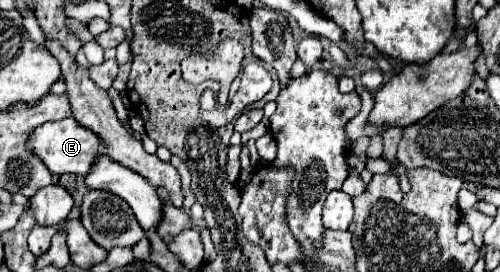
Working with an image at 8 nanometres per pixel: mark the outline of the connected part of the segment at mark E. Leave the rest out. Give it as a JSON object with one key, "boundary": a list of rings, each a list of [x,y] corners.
{"boundary":[[[73,117],[61,119],[61,121],[49,121],[41,127],[37,127],[29,139],[29,147],[43,163],[49,167],[51,173],[73,173],[73,175],[87,175],[91,171],[91,165],[101,155],[101,139],[87,127],[79,125]]]}

